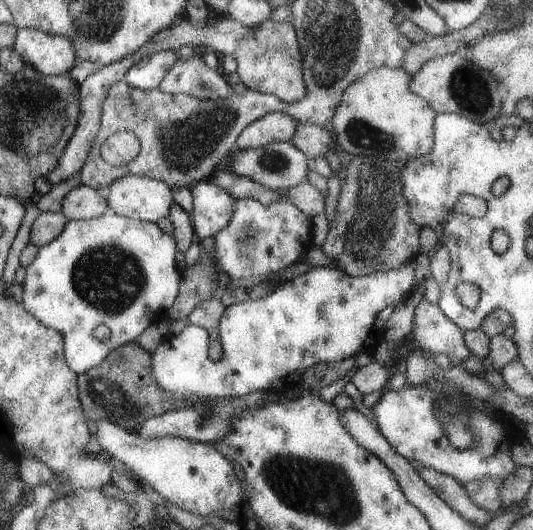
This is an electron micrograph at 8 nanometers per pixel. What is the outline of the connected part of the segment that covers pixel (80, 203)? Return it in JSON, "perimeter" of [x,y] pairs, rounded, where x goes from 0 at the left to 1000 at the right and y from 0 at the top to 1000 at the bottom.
{"perimeter":[[[161,349],[144,351],[122,368],[114,404],[128,417],[189,408],[203,396],[199,366],[201,358],[178,358]]]}

